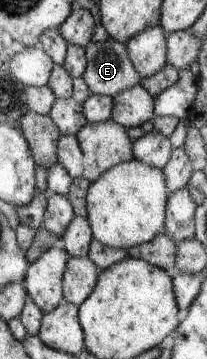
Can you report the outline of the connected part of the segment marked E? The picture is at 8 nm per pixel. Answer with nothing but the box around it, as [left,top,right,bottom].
[82,37,142,98]

